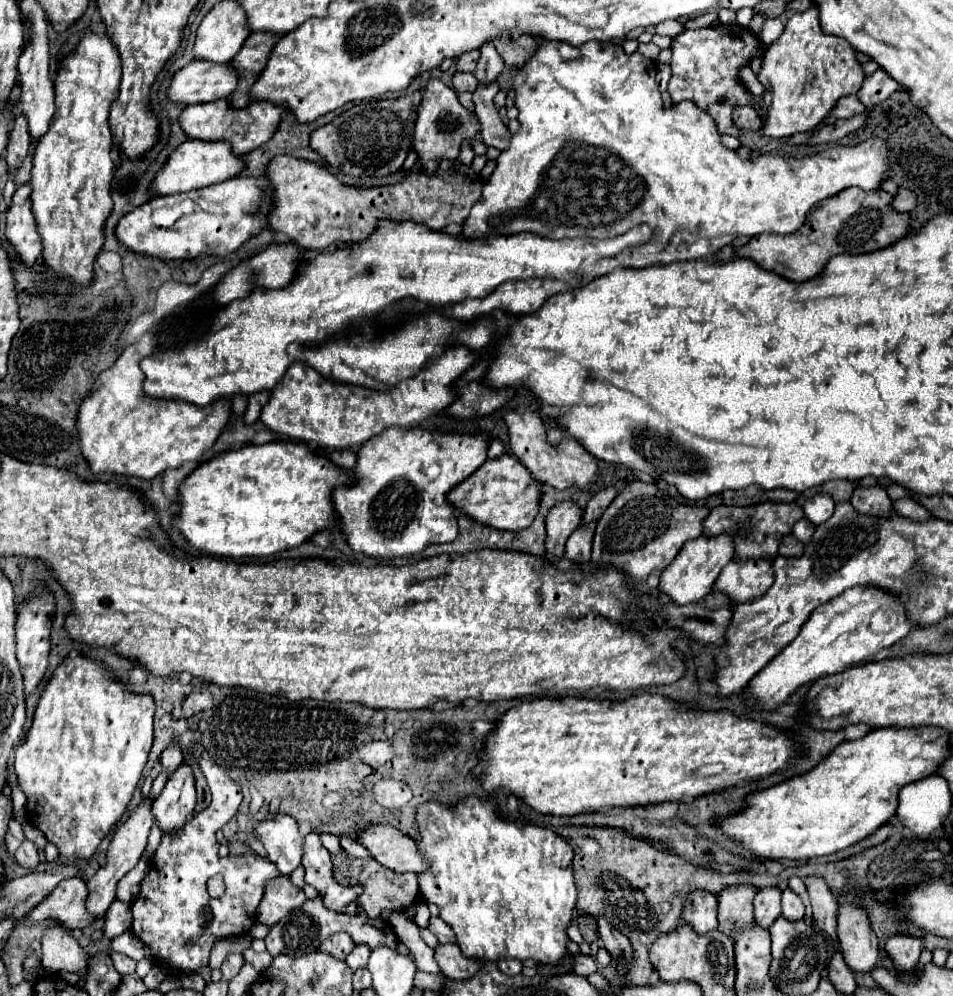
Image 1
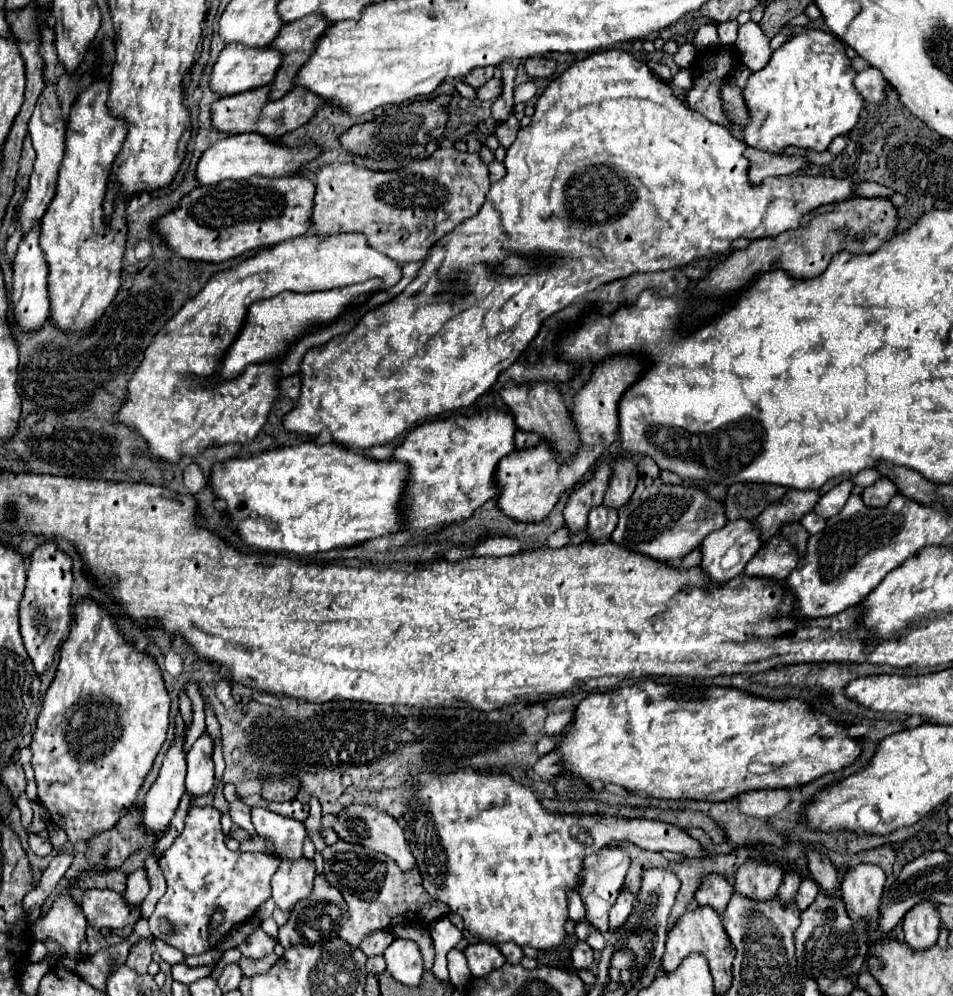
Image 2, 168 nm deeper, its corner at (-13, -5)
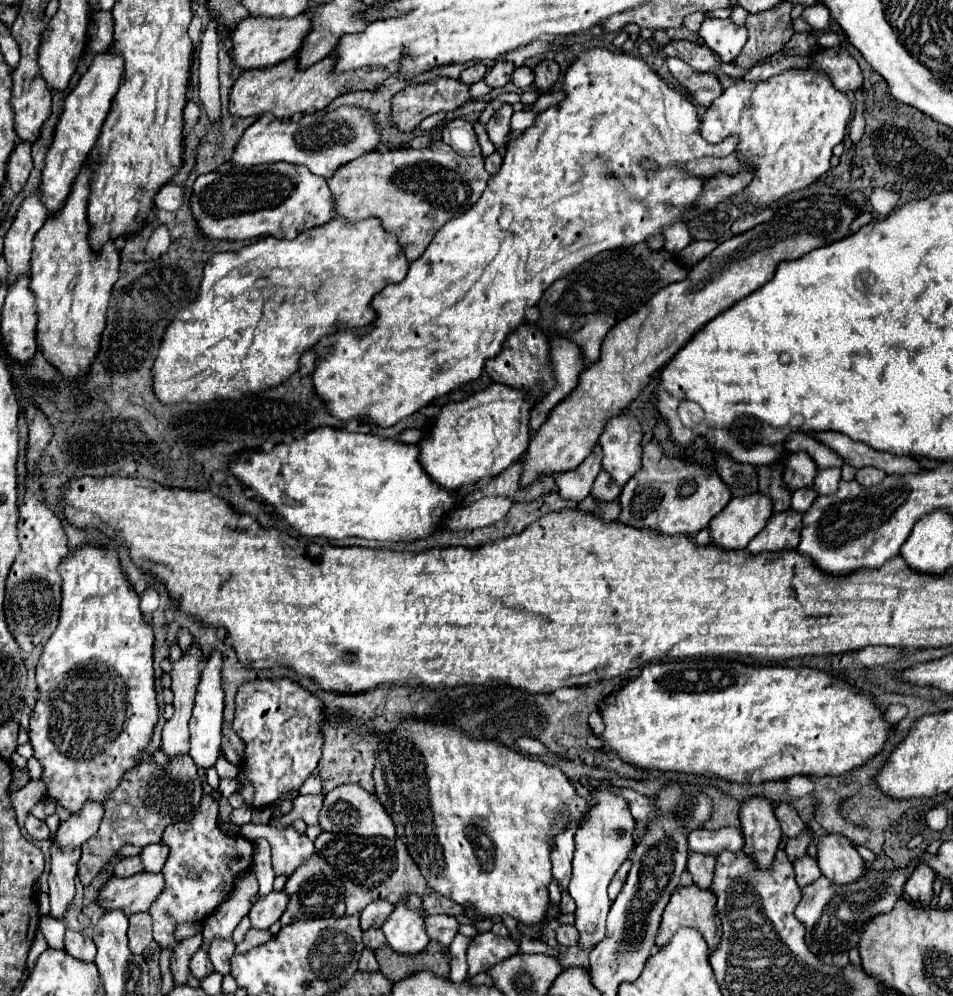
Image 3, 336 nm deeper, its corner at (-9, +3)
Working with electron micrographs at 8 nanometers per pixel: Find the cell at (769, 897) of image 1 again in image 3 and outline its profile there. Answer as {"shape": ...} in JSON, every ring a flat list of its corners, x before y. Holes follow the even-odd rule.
{"shape":[[805,826,805,832,803,836,795,836,795,838,789,838,787,840,787,846,785,846,785,852,789,856,791,862,795,862,799,856,805,856,809,844,813,842,813,830,809,826]]}

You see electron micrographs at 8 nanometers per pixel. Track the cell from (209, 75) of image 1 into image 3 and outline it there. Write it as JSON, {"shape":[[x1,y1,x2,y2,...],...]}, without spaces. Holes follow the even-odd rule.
{"shape":[[299,14,295,18,245,18,239,22,239,26,231,34,231,42,235,46,235,64,241,70,249,68,269,68,279,64,281,60,291,58,299,44,303,44,303,36,307,34,307,28,311,28,311,20,307,16]]}

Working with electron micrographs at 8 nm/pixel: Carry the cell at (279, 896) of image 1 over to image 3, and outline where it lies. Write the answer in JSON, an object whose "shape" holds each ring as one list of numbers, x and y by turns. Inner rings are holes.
{"shape":[[249,822,241,826,241,836,247,840,265,838,271,844,275,874,291,876,313,854,313,842,307,838,307,834,297,832,293,826,283,828]]}

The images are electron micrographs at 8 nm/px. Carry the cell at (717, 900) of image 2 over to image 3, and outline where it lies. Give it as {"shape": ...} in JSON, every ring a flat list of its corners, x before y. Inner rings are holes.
{"shape":[[691,854,689,862,687,862,687,870,693,876,693,882,699,888,709,888,711,878,713,878,713,870,715,870,715,856,707,856,707,854]]}

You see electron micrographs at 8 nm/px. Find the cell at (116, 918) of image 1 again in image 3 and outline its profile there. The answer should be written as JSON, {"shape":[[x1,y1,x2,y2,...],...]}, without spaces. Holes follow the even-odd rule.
{"shape":[[163,842,159,844,149,844,141,852,141,860,147,872,161,872,163,864,167,862,167,846]]}

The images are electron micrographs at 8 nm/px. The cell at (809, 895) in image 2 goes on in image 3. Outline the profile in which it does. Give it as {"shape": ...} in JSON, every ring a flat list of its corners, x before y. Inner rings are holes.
{"shape":[[805,854,799,860,795,860,795,876,797,876,795,880,797,880,797,884,801,888,807,886,807,884,811,884,813,880,817,880,821,876,819,866,817,866,817,860,813,856,809,856,809,854]]}

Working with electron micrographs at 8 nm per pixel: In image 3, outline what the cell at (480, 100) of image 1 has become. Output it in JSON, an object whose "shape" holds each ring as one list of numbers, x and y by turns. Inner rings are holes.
{"shape":[[521,110,521,112,515,112,515,114,513,114,511,126,513,126,515,132,523,132,527,126,531,128,531,126,535,124,535,118,537,118,535,112,525,112,525,110]]}

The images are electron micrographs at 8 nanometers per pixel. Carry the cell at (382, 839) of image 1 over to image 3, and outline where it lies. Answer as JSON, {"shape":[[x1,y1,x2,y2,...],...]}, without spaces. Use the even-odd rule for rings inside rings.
{"shape":[[341,784,325,794,325,802,319,812,319,826,327,832,343,832,357,836,395,836,395,826,389,814,379,806,377,798,355,784]]}

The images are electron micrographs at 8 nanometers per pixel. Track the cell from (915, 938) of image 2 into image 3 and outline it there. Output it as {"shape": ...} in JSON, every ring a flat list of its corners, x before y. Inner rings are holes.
{"shape":[[919,864,907,884,905,884,905,896,911,900,911,902,917,902,917,904,927,904,931,906,931,900,933,900,933,880,935,880,935,872,927,866,927,864]]}

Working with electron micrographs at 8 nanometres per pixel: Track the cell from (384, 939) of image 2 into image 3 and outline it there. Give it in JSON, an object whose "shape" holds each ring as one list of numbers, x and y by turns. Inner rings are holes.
{"shape":[[373,900,371,904,367,904,367,908,361,912,361,928,367,930,371,926,383,926,383,922,387,920,387,916,391,914,393,904,387,900]]}

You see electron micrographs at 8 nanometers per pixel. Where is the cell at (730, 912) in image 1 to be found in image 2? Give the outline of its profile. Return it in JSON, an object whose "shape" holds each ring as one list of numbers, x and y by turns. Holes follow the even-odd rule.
{"shape":[[747,860,735,874,733,890,735,894,753,900,771,900,775,898,781,880,783,880,783,872,775,864,759,864]]}

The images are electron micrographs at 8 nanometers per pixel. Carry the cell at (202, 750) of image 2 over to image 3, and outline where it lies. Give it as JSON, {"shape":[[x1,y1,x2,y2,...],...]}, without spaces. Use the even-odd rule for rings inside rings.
{"shape":[[213,650,203,666,201,672,201,682,195,694,195,706,193,706,193,716,189,722,191,730,191,758,199,768,211,768,217,760,217,754,221,750,221,724,223,724,223,688,221,688,221,666,223,666,223,656,219,650]]}

